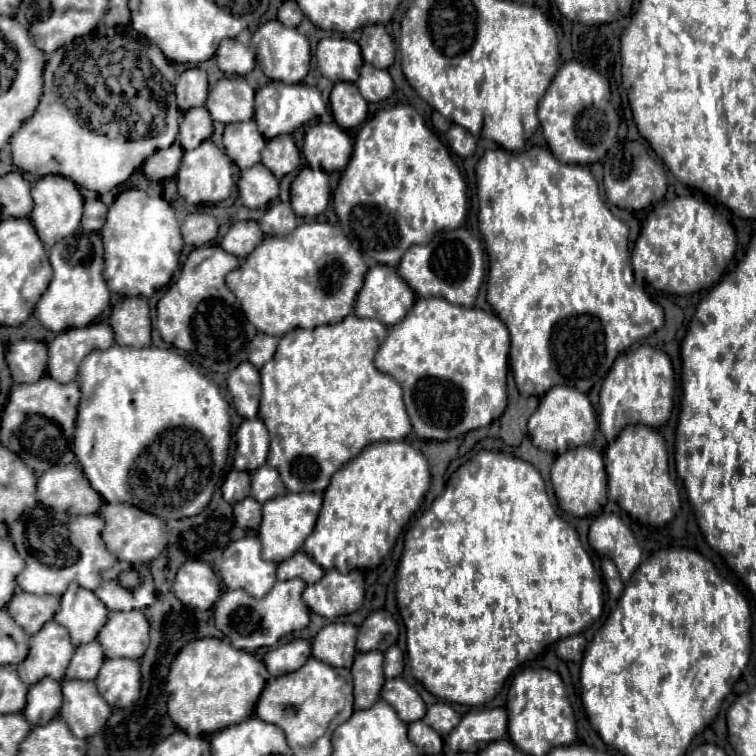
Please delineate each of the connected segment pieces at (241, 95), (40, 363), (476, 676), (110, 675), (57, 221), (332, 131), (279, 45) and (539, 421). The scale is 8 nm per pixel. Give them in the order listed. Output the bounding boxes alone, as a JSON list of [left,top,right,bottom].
[[206,78,254,124],[6,340,46,382],[396,450,602,706],[96,658,140,706],[30,176,84,248],[302,122,353,172],[252,20,312,84],[528,386,596,454]]

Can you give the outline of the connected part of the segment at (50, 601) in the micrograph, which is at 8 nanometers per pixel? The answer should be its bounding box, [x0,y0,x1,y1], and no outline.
[6,590,60,636]

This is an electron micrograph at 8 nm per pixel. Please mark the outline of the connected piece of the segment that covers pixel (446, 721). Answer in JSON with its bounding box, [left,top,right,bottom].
[422,702,460,736]

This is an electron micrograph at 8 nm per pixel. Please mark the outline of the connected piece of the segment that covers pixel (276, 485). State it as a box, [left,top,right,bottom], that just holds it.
[252,466,286,504]

